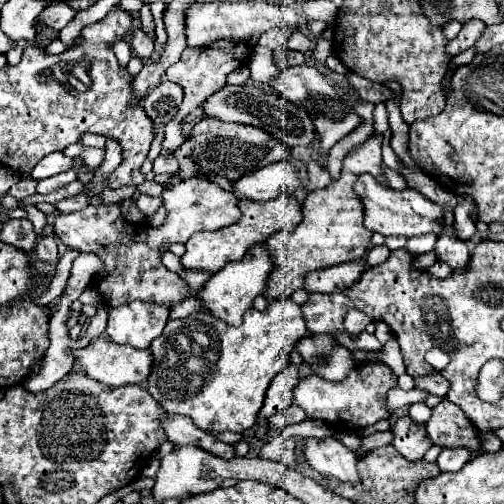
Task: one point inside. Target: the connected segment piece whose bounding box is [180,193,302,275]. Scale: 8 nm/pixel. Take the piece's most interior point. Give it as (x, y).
(208, 251)

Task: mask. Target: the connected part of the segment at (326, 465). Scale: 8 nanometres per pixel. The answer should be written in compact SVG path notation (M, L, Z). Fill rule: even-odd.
M306 439L304 453L312 469L324 477L336 477L338 481L358 483L358 457L354 451L346 449L340 441L326 439Z

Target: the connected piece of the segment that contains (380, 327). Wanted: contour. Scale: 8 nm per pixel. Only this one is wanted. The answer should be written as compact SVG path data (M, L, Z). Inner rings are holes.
M374 321L374 325L376 325L376 333L374 333L374 335L376 335L376 339L378 339L382 345L394 337L392 329L390 329L384 321Z

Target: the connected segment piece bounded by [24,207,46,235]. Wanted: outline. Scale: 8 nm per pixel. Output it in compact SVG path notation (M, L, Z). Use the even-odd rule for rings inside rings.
M24 207L24 209L28 211L28 219L32 221L36 233L42 235L44 233L44 227L46 227L46 215L40 209L36 209L36 207Z

